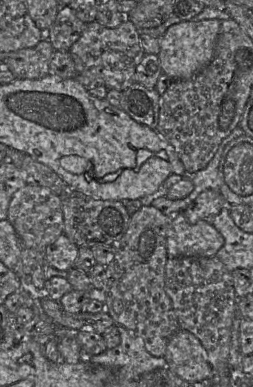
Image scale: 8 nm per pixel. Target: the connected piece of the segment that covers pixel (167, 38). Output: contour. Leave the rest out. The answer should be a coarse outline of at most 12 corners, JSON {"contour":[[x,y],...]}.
{"contour":[[181,21],[160,35],[162,72],[190,79],[213,59],[221,21]]}

